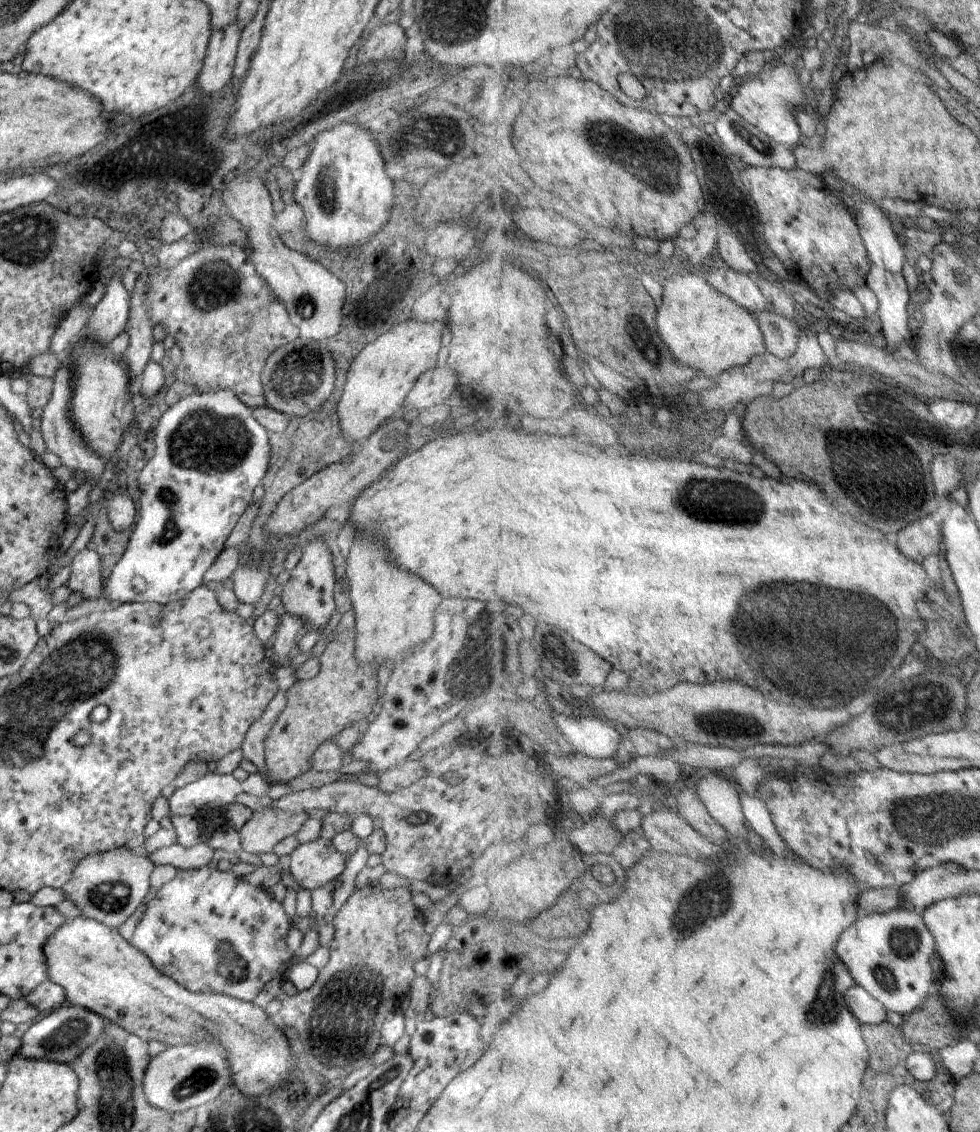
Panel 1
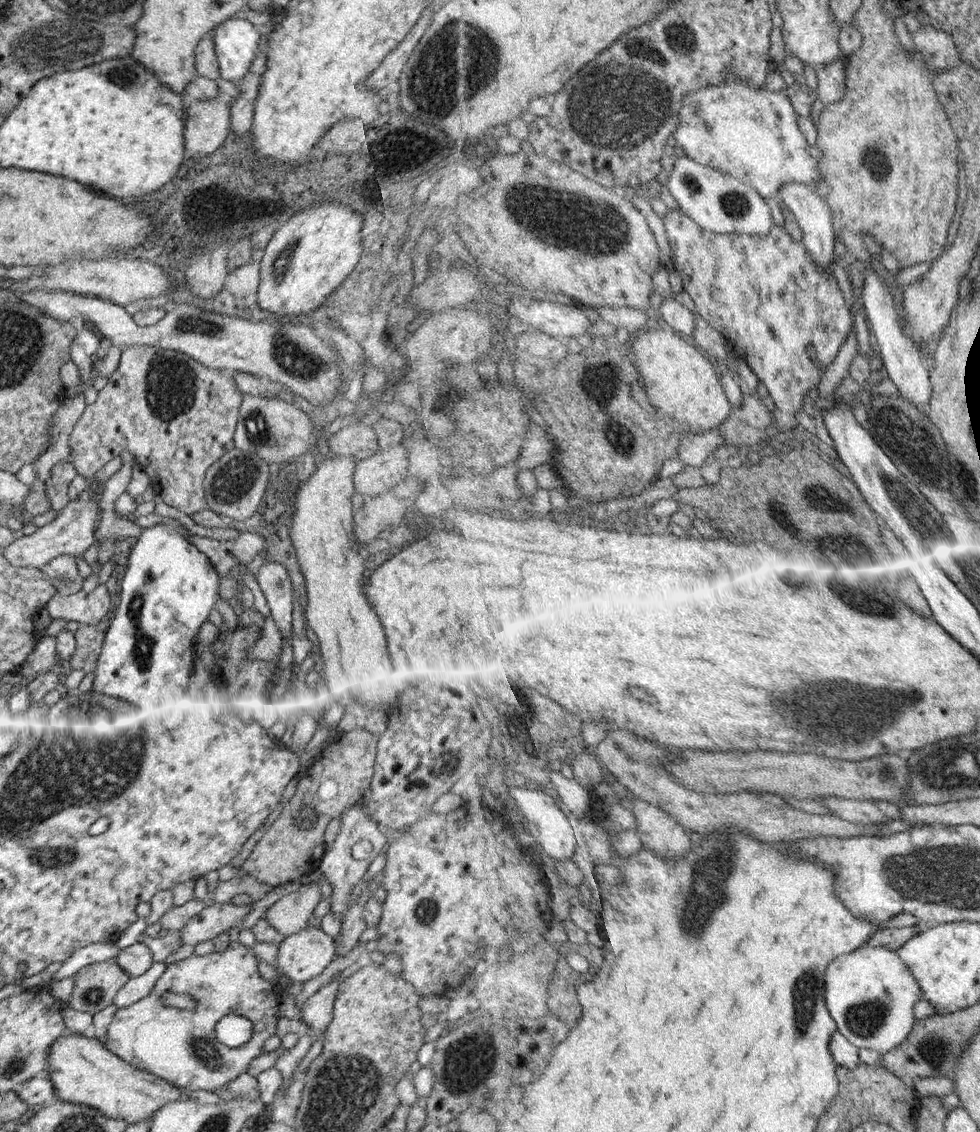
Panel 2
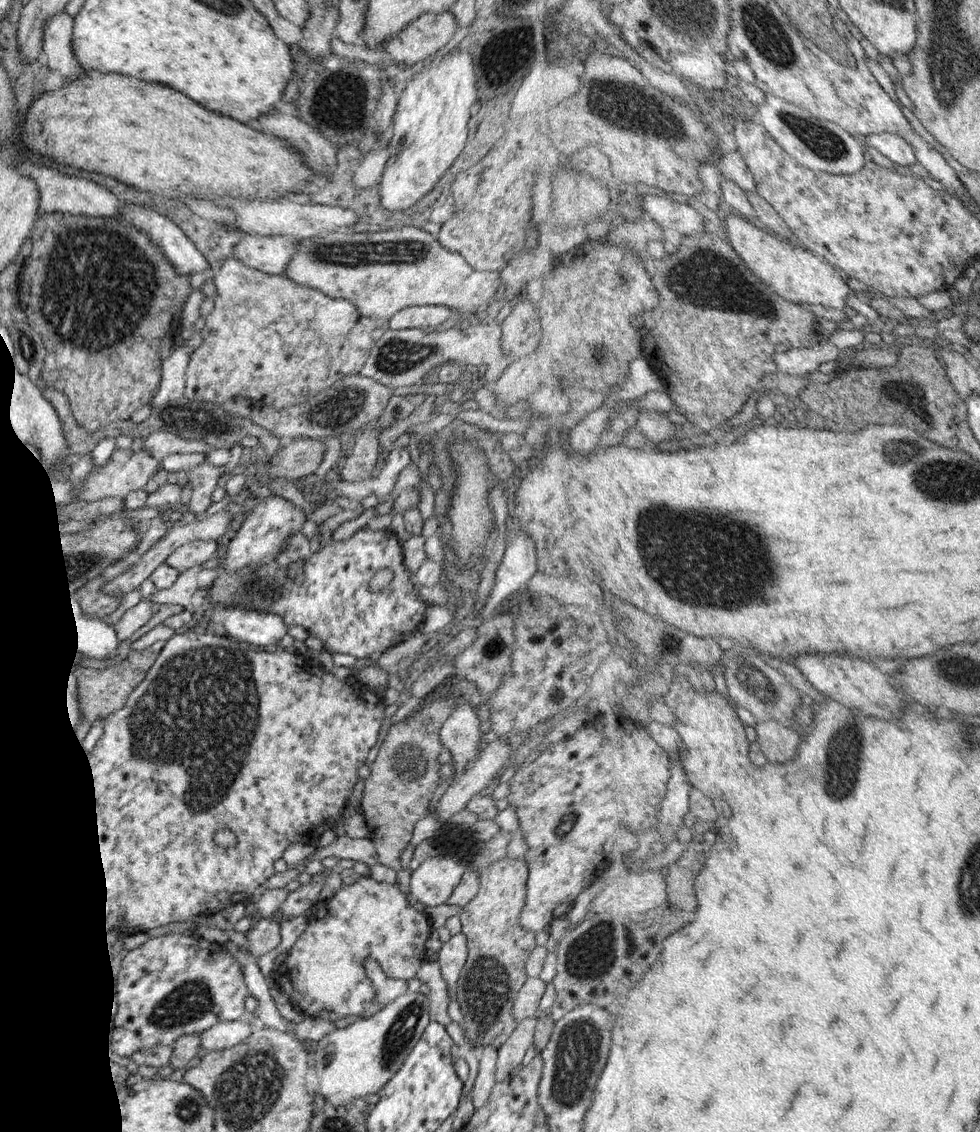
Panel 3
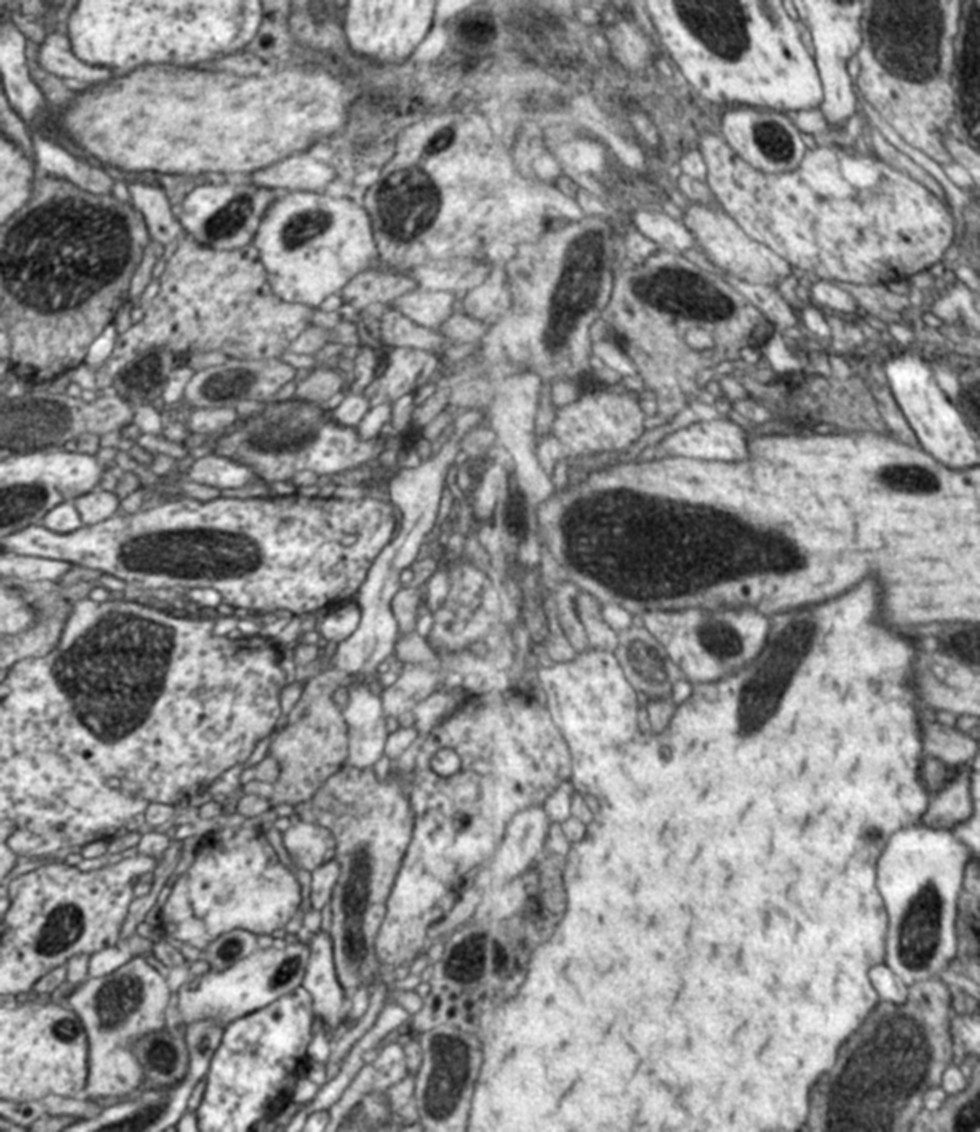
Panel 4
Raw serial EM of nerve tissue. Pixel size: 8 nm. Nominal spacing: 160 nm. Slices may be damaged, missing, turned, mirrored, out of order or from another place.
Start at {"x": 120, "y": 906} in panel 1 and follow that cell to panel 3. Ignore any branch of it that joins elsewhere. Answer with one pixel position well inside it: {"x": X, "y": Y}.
{"x": 265, "y": 937}

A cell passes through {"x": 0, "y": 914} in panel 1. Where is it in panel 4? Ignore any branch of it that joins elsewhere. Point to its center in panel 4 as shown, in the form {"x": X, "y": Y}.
{"x": 58, "y": 912}

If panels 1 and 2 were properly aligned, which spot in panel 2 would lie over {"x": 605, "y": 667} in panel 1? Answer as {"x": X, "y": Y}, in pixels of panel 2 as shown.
{"x": 558, "y": 726}

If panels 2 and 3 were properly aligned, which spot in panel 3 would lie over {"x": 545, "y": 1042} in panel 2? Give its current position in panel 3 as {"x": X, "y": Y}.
{"x": 664, "y": 939}

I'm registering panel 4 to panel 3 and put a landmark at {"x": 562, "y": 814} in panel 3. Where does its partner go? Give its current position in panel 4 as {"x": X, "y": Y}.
{"x": 440, "y": 798}

